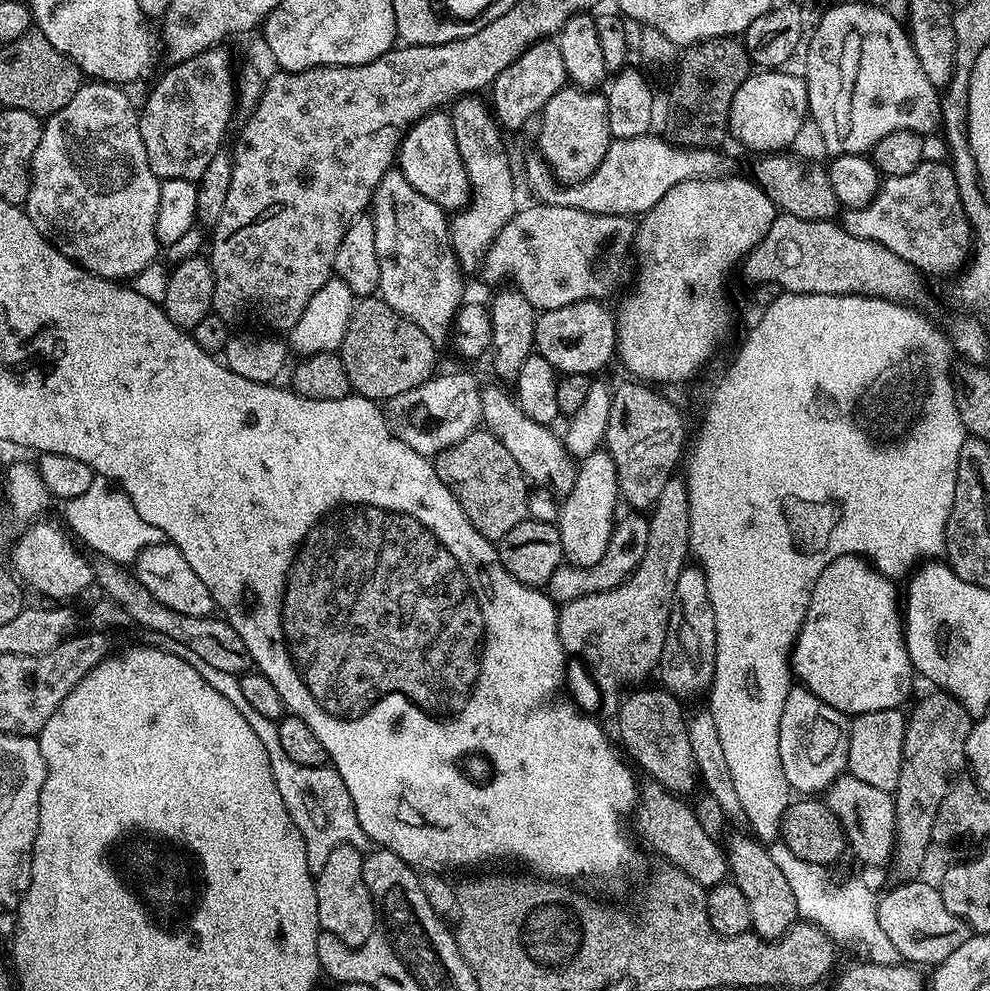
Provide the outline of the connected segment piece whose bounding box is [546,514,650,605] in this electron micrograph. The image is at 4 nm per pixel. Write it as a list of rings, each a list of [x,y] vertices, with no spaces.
[[[628,514],[625,520],[622,518],[615,521],[615,528],[609,538],[609,546],[605,556],[597,565],[589,568],[576,568],[572,564],[563,563],[550,578],[546,591],[557,605],[570,602],[574,598],[582,598],[586,594],[605,592],[623,584],[631,576],[632,571],[639,566],[642,558],[646,558],[646,546],[650,542],[650,526],[648,516],[644,514]]]

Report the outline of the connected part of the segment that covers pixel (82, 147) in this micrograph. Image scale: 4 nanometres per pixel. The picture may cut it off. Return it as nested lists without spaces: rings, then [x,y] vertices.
[[[103,82],[81,83],[78,94],[74,94],[74,98],[70,98],[70,102],[66,102],[66,106],[62,106],[62,110],[58,110],[54,115],[43,121],[42,138],[38,142],[38,150],[34,150],[34,158],[32,159],[30,194],[22,205],[24,211],[28,213],[30,222],[34,222],[34,226],[38,226],[40,233],[58,251],[83,266],[87,272],[93,272],[95,276],[117,282],[131,281],[133,276],[137,276],[139,272],[146,270],[146,266],[157,263],[156,251],[161,251],[162,248],[160,241],[156,239],[156,223],[158,222],[158,204],[162,181],[159,176],[154,174],[154,170],[146,158],[146,146],[142,142],[142,134],[140,133],[137,105],[132,105],[131,98],[124,92],[127,91],[123,87],[114,84]]]

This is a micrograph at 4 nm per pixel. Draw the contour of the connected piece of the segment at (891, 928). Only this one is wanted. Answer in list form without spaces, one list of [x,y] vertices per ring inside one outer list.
[[[913,878],[898,886],[878,899],[877,918],[882,934],[894,942],[901,958],[913,965],[935,966],[950,958],[950,954],[954,954],[970,935],[967,923],[946,910],[946,902],[942,902],[942,894],[935,883],[927,884],[924,878]]]

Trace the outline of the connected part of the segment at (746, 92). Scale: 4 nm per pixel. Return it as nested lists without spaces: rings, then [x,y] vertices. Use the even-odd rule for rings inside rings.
[[[756,70],[748,75],[746,82],[738,86],[734,102],[730,106],[728,130],[731,139],[753,148],[756,154],[771,154],[791,149],[792,143],[809,119],[808,81],[803,75],[796,76],[789,70]]]

